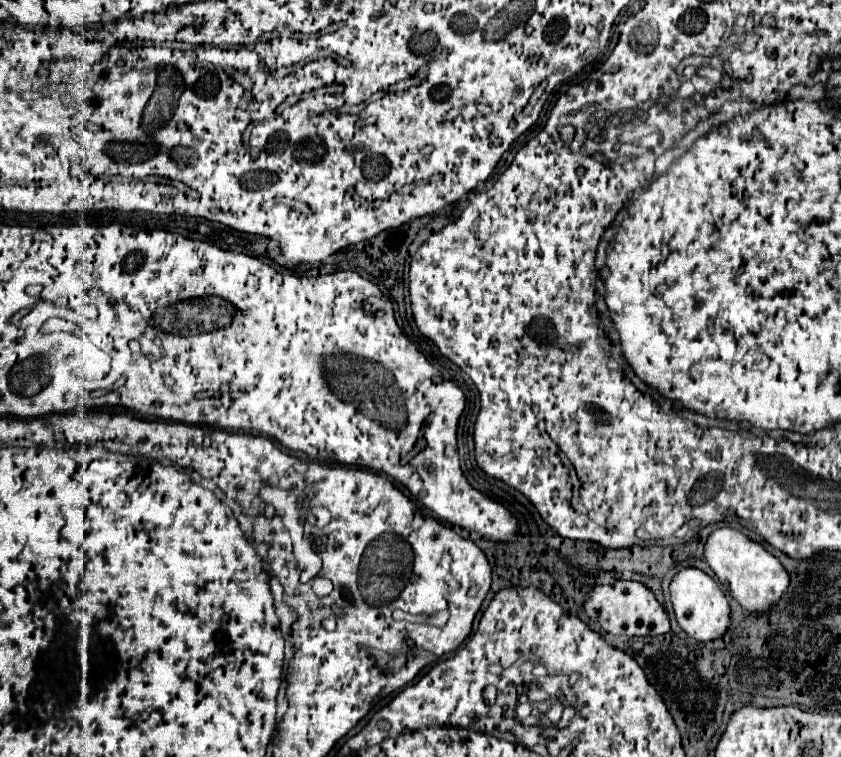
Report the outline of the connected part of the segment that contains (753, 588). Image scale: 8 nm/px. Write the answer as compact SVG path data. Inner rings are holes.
M723 526L723 528L713 530L705 540L703 556L707 564L711 566L711 570L715 572L719 584L747 612L763 612L771 608L781 598L785 588L789 586L789 574L785 572L781 562L771 552L767 552L759 542L751 540L737 528Z

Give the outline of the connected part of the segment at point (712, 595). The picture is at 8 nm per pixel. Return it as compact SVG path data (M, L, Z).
M693 566L681 568L673 576L669 592L671 592L671 604L675 610L677 622L691 638L695 638L697 642L709 642L709 640L721 638L727 632L729 604L727 604L725 594L719 590L717 582L711 576L707 576L705 572L701 572L699 568L693 568Z

